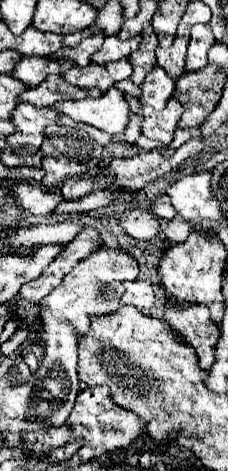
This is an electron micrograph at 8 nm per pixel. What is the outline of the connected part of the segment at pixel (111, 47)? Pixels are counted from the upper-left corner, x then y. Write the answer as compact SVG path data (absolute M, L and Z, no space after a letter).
M110 35L104 39L102 49L92 55L92 63L106 65L110 61L120 61L120 59L128 57L132 51L136 51L138 45L140 45L140 35L134 39L128 39L128 41L120 41L116 35Z

